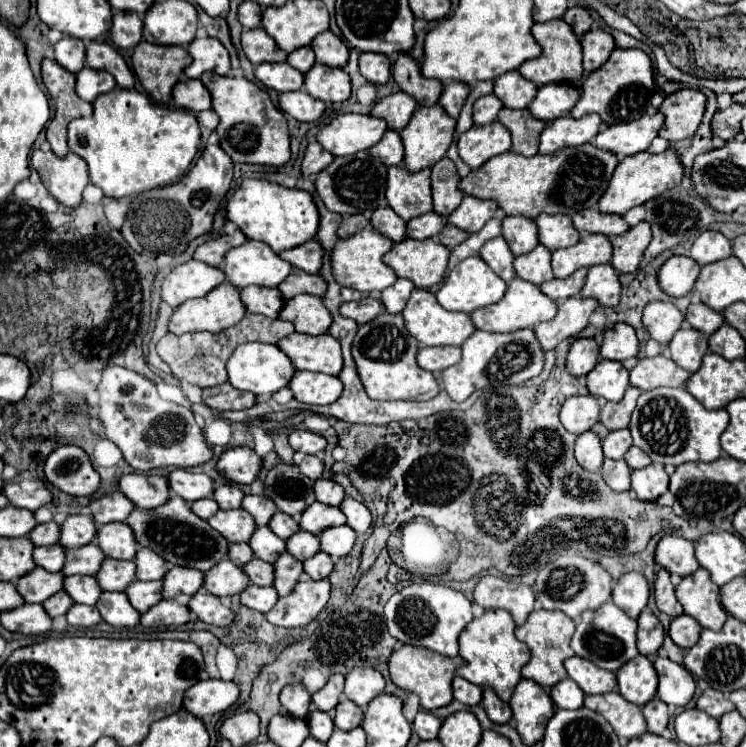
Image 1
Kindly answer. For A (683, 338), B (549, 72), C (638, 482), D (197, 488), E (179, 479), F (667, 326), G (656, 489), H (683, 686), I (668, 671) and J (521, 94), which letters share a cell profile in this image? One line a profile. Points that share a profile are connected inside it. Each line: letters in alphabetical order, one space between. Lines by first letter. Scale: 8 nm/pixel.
A
B
C G
D E
F
H I
J

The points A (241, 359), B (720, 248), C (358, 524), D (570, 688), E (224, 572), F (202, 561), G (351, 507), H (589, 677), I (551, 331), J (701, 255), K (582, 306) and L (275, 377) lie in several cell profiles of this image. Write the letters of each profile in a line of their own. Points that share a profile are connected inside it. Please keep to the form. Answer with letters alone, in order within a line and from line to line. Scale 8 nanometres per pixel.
A L
B J
C G
D
E
F
H
I K

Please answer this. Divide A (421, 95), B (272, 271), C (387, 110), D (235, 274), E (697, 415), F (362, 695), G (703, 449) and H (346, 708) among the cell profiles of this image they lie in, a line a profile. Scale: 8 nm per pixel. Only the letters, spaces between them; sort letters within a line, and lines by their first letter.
A
B D
C
E G
F
H

